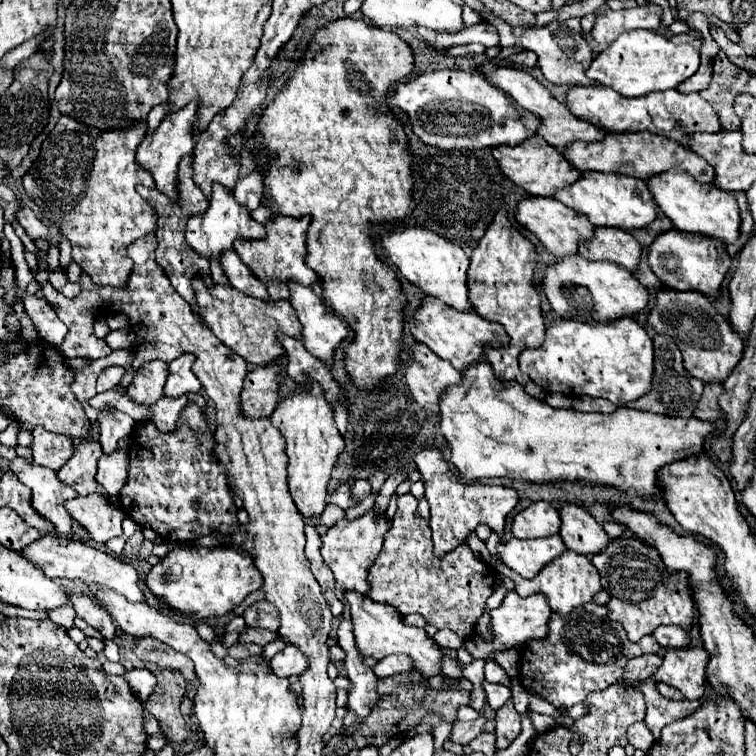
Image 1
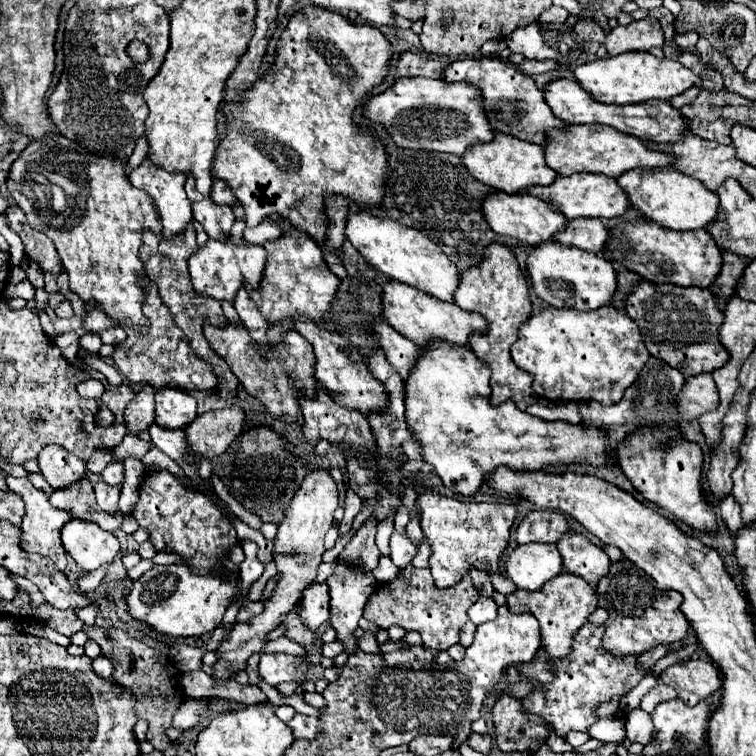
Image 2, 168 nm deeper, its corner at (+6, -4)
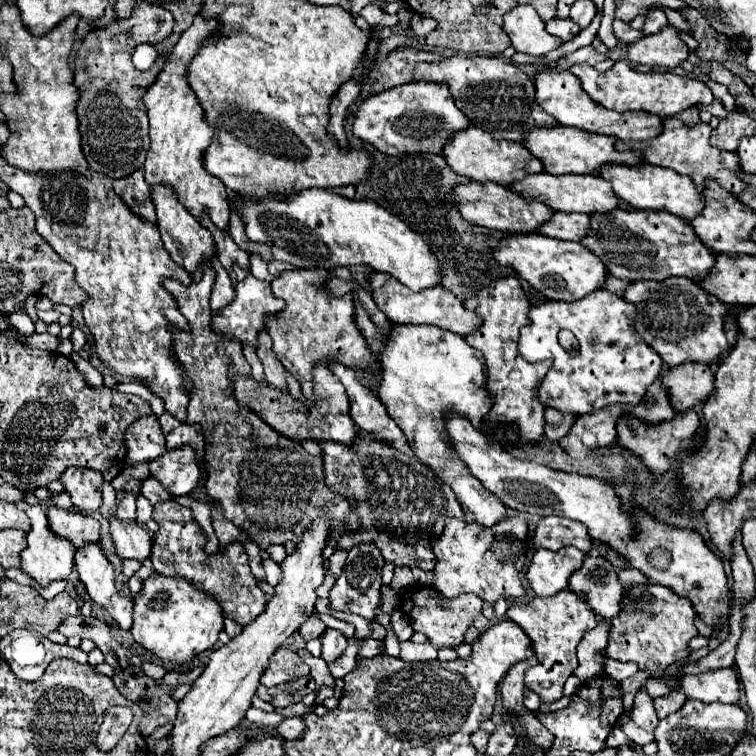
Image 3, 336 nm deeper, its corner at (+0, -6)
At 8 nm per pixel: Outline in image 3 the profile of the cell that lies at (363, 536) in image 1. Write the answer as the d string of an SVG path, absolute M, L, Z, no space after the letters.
M264 559L262 565L264 565L264 571L266 571L266 581L268 581L272 587L276 586L282 579L280 567L274 563L272 559Z

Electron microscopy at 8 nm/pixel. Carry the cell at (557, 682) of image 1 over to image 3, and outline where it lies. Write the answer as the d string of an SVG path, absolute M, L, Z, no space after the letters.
M596 677L586 681L576 695L572 697L572 703L556 713L540 713L538 719L542 725L554 735L554 747L564 747L568 751L586 751L586 753L598 753L606 749L606 737L614 729L616 721L624 713L622 707L622 691L616 681L608 677Z

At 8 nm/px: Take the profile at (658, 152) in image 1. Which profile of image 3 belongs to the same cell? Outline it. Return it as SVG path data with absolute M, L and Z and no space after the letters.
M564 125L556 127L538 127L528 131L528 139L524 139L524 147L544 165L544 171L550 175L564 173L594 173L604 163L620 163L620 165L638 165L642 159L638 151L616 151L616 139L608 135L588 133Z

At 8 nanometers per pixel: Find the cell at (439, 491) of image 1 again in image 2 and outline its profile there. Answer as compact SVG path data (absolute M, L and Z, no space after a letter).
M422 489L416 501L420 509L422 531L432 547L430 569L438 587L450 587L468 573L470 567L498 573L498 561L508 545L510 527L516 517L516 507L508 503L474 503L458 501L436 489Z

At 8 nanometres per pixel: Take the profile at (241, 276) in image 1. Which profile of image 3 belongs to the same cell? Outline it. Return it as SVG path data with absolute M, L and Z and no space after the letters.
M260 333L256 353L258 353L258 357L260 357L262 365L264 365L266 381L268 381L274 389L288 393L286 369L284 369L284 365L280 363L280 359L274 355L274 351L272 351L272 339L270 339L270 335L268 335L268 333Z

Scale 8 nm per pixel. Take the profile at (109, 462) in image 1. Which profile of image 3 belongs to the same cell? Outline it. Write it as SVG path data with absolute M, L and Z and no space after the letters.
M114 519L110 523L110 533L112 533L116 555L120 555L120 559L136 559L142 563L144 559L150 557L152 539L140 525L136 523L126 525Z

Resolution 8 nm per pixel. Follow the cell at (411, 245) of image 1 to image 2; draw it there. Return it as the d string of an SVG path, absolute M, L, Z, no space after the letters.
M356 213L348 217L344 233L350 239L350 243L362 253L362 257L380 273L410 287L416 287L424 293L430 293L440 301L454 303L454 291L458 289L460 281L458 267L448 259L448 255L440 249L440 245L430 241L418 229L400 225L392 219L380 219L368 213Z

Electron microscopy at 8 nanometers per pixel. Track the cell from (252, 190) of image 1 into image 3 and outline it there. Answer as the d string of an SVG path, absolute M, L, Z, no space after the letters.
M250 255L250 263L252 263L250 271L252 271L258 279L264 279L264 281L268 281L268 283L274 279L274 275L268 273L268 265L266 265L258 255Z

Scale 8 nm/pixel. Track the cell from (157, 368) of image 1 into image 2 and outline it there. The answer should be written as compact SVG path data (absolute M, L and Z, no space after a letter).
M142 385L140 391L136 391L134 401L124 411L126 429L134 435L138 435L142 429L148 429L148 425L154 421L154 389L150 385Z

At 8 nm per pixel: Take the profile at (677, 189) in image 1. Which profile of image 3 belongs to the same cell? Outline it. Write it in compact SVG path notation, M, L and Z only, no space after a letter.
M638 163L634 167L630 167L630 165L604 165L604 167L600 167L598 175L612 185L612 191L616 193L618 199L626 201L634 209L668 211L668 213L678 215L686 221L692 221L704 209L704 199L700 197L700 191L692 183L692 179L686 179L686 177L678 175L676 171L670 171L664 167L656 167L656 165L648 165L648 163Z

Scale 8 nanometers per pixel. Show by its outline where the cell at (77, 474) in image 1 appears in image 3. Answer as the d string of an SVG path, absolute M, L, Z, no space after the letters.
M50 507L46 509L48 515L48 527L52 527L52 531L56 531L56 535L64 535L64 539L72 541L72 545L76 549L88 545L88 543L96 543L98 535L100 535L100 523L88 517L80 517L72 511L66 509L56 509Z

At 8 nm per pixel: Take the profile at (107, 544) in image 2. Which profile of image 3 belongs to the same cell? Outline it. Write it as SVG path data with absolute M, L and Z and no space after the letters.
M92 543L78 549L74 553L74 565L80 581L86 585L90 601L100 605L122 631L128 631L132 627L134 603L118 595L114 585L114 567L104 557L100 545Z

